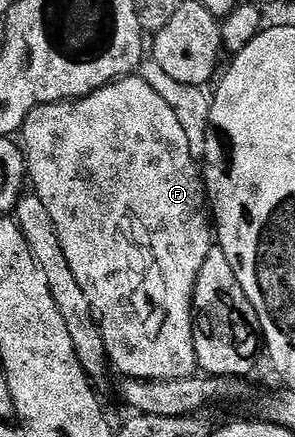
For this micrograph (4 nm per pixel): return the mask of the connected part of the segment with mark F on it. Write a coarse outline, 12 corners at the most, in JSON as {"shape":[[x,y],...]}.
{"shape":[[122,76],[25,120],[112,367],[198,371],[215,247],[175,110]]}

